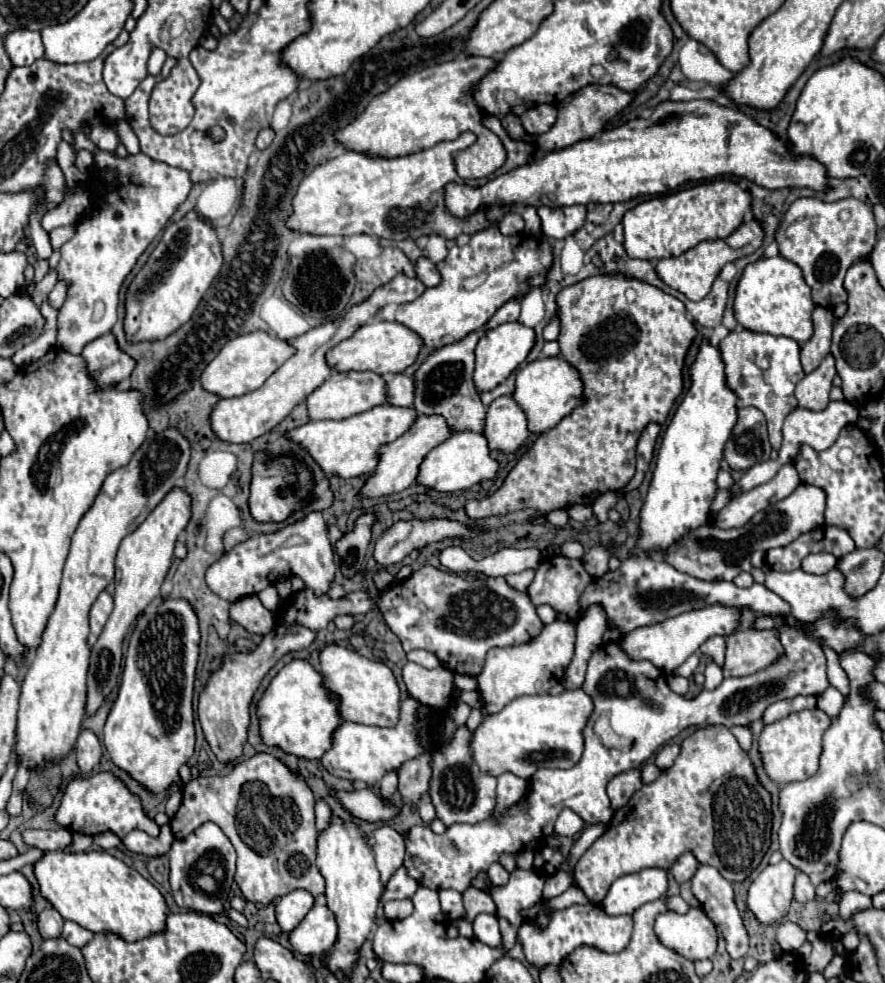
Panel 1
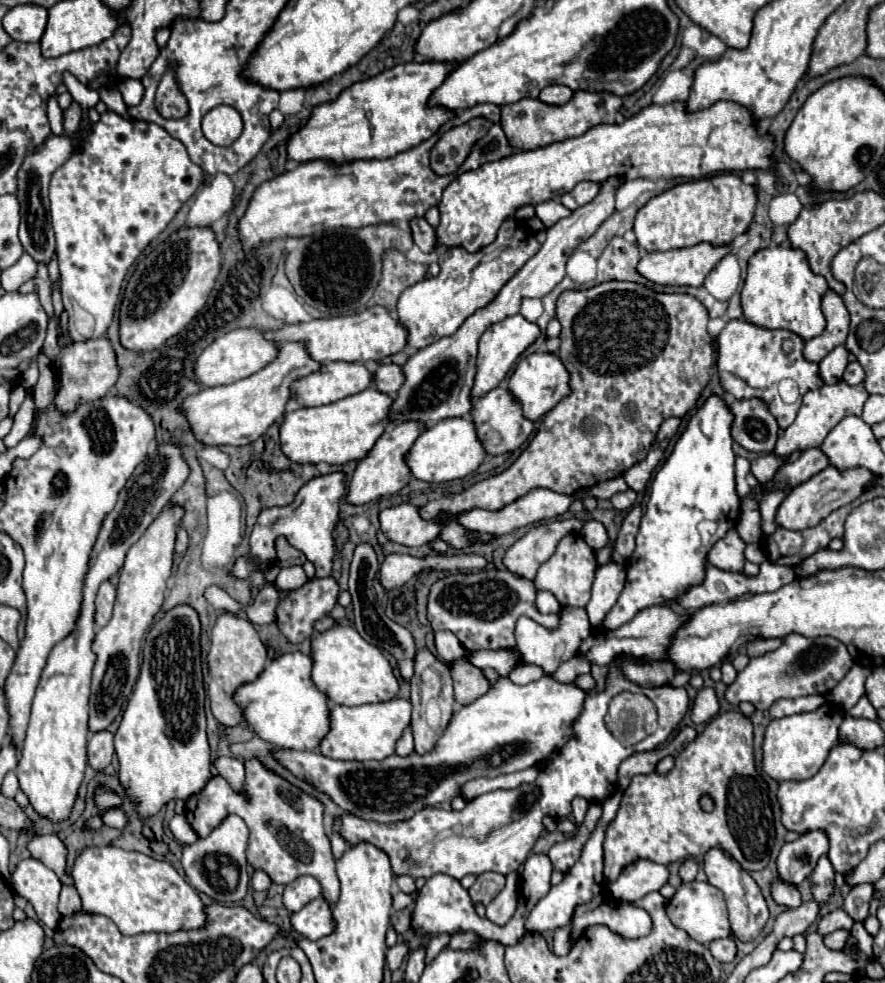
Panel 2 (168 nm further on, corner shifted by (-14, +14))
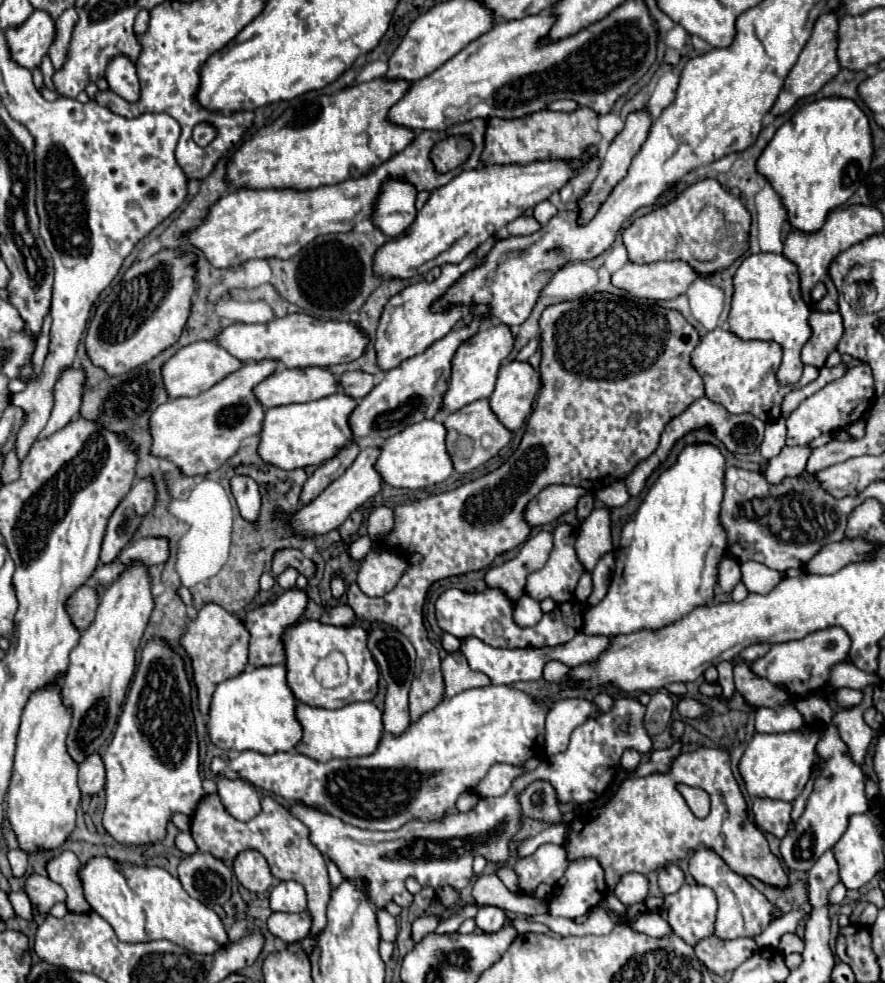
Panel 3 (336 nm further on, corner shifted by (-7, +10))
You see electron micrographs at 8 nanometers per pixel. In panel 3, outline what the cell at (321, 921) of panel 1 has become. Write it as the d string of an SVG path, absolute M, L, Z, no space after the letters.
M272 912L266 924L268 924L270 934L274 934L276 938L280 938L286 944L294 944L308 936L312 920L310 920L308 912L298 912L298 914Z

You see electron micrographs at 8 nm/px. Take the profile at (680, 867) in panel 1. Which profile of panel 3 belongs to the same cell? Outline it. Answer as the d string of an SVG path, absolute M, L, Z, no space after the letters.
M668 864L658 872L658 886L662 896L674 894L684 884L684 872L676 864Z

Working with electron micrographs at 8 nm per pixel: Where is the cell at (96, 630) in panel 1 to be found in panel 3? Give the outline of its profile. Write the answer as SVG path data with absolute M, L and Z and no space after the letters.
M90 584L80 586L66 602L66 612L78 630L84 630L88 628L88 624L92 624L96 608L98 608L98 596Z

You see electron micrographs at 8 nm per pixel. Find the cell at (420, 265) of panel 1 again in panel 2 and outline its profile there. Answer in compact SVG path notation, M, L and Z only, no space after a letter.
M415 218L411 220L411 228L413 228L413 240L415 244L425 252L431 254L437 248L437 234L435 230L427 224L425 218Z

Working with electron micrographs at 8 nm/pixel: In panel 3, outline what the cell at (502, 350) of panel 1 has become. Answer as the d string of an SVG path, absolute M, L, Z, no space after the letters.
M500 322L486 324L474 336L470 336L464 344L460 344L460 348L452 358L452 376L448 382L448 392L444 392L444 408L440 408L440 412L452 414L466 404L472 404L482 398L490 398L490 394L494 392L498 368L502 360L512 352L512 346L514 346L514 336L510 328Z

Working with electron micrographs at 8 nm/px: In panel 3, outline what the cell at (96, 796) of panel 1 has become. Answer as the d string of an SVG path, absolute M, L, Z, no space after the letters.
M180 832L178 838L176 838L176 848L184 854L194 854L198 848L196 848L196 842L192 840L192 836L188 832Z

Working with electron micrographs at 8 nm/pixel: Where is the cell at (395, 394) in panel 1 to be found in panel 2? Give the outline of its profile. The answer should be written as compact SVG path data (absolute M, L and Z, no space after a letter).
M381 364L375 372L375 386L377 390L395 396L395 392L403 386L403 368L397 364Z

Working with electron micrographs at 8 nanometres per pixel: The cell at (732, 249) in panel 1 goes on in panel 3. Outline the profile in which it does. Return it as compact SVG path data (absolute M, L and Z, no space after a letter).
M680 260L634 264L626 262L612 274L612 284L644 300L672 300L688 290L698 274Z

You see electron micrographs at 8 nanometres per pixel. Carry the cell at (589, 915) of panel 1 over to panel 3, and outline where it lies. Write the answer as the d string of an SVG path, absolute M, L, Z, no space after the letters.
M646 912L636 922L632 922L630 926L632 926L632 930L648 934L652 938L660 938L660 936L666 936L672 932L670 924L658 912Z

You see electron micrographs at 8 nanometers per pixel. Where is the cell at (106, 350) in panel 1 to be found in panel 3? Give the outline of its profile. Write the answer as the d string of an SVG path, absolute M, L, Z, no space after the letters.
M82 368L64 370L62 378L54 388L54 408L52 408L50 420L38 438L52 436L60 428L64 428L74 416L78 416L80 404L82 404L82 392L84 392L82 388L84 388Z

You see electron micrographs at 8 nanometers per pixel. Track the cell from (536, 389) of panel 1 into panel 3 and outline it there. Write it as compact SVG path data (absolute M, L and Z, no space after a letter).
M504 362L498 370L496 390L490 396L490 408L510 432L516 432L532 412L532 402L538 392L538 370L528 362Z

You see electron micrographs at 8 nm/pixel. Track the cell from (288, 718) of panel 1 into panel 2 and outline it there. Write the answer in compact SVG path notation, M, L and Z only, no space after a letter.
M303 652L283 654L269 662L263 674L235 694L235 702L245 712L245 722L267 742L287 750L311 750L315 752L331 730L331 712L325 692L315 688L311 680L311 656Z

